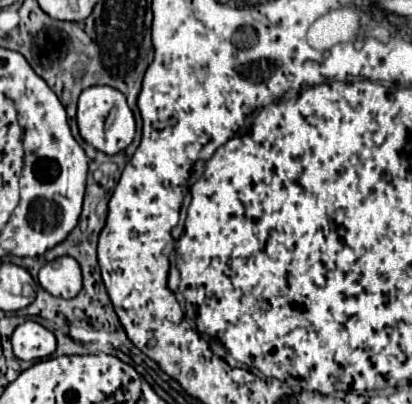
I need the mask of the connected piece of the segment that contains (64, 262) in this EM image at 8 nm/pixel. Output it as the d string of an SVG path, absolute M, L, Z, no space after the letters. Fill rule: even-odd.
M71 256L55 258L39 270L39 284L53 296L75 298L81 290L81 268Z

